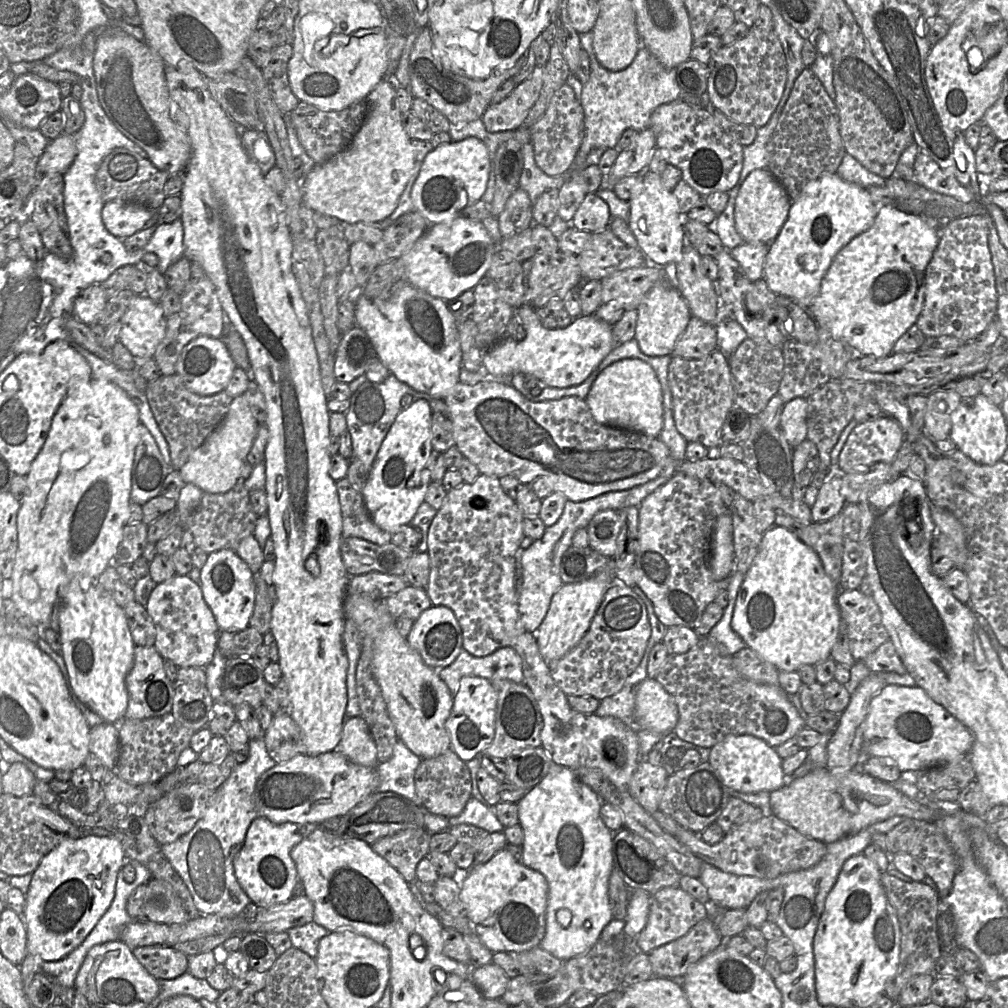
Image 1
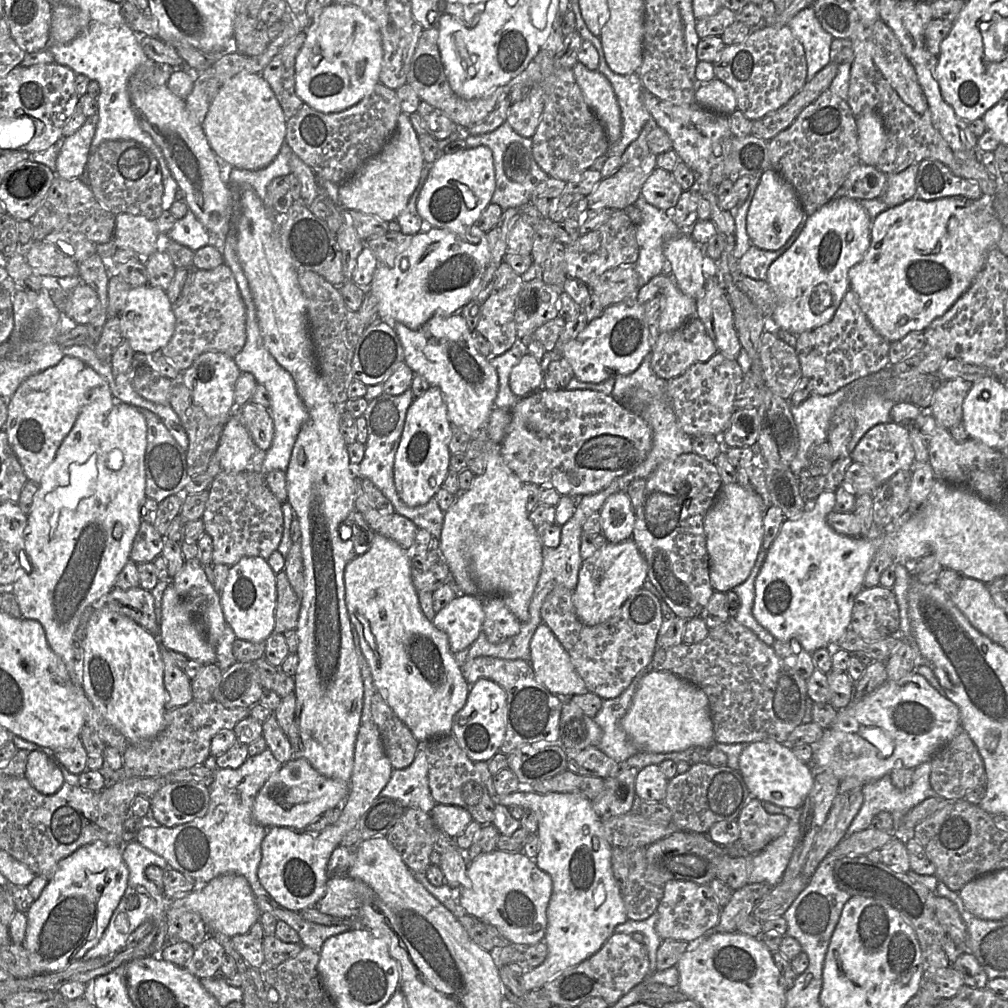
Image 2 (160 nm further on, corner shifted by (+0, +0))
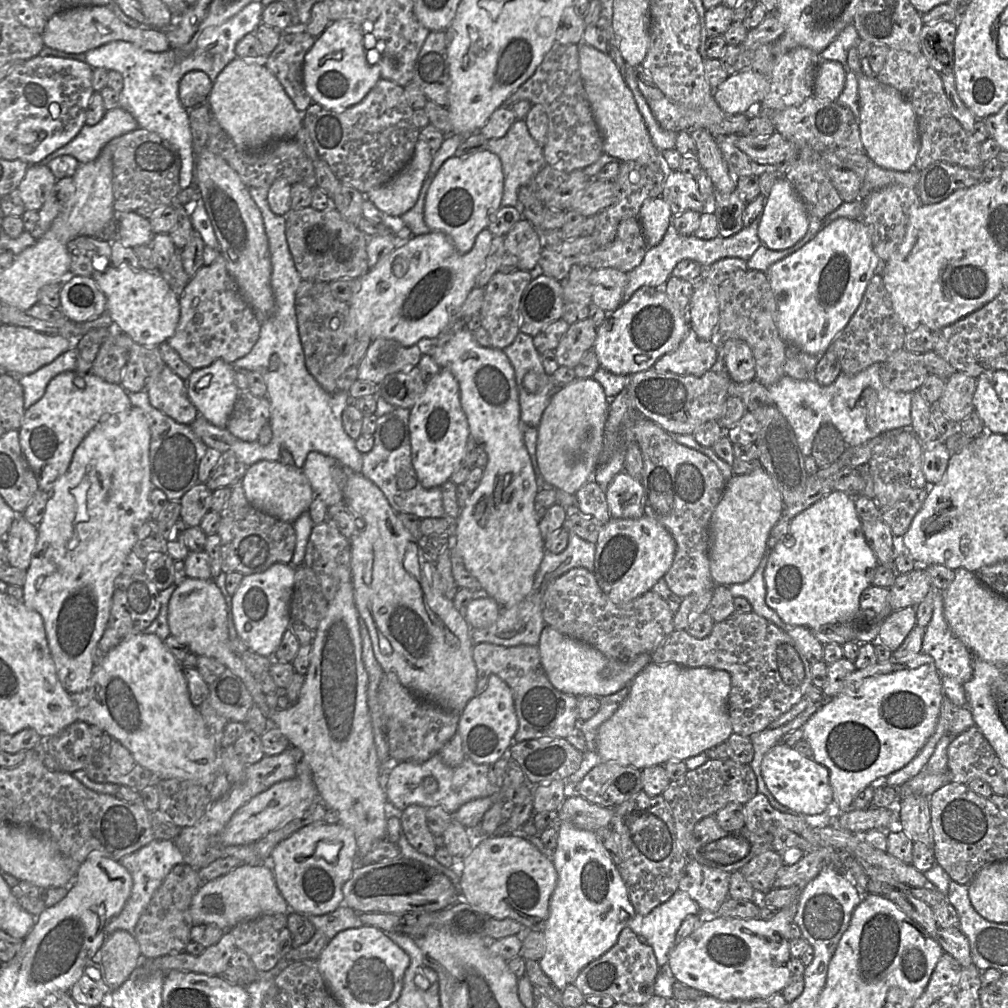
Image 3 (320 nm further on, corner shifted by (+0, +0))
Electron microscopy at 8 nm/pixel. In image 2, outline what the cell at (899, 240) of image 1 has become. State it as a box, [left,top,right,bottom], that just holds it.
[848,194,1004,343]

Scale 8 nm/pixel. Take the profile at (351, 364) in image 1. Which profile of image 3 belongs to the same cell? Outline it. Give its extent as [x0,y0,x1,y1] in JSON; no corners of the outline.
[358,339,422,385]

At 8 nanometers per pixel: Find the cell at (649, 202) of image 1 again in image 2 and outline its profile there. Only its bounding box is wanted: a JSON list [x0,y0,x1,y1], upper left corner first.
[663,233,717,300]

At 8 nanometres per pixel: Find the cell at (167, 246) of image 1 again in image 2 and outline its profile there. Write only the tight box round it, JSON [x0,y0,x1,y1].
[162,210,213,251]

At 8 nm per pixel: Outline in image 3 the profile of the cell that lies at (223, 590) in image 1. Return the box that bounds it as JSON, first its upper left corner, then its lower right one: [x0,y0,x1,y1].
[232,563,296,657]

